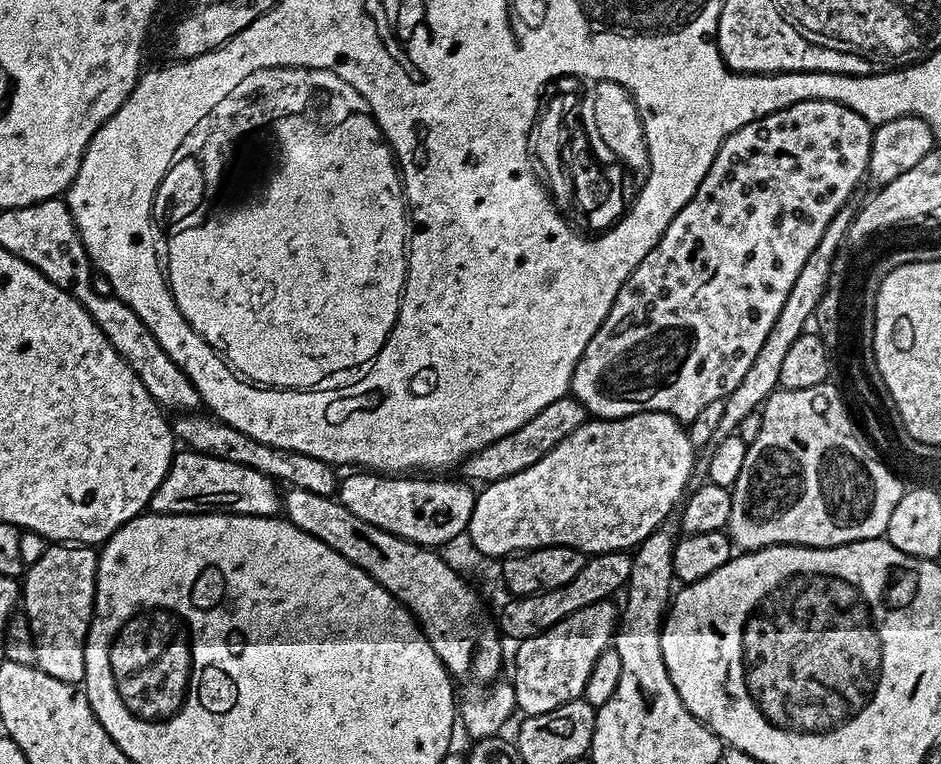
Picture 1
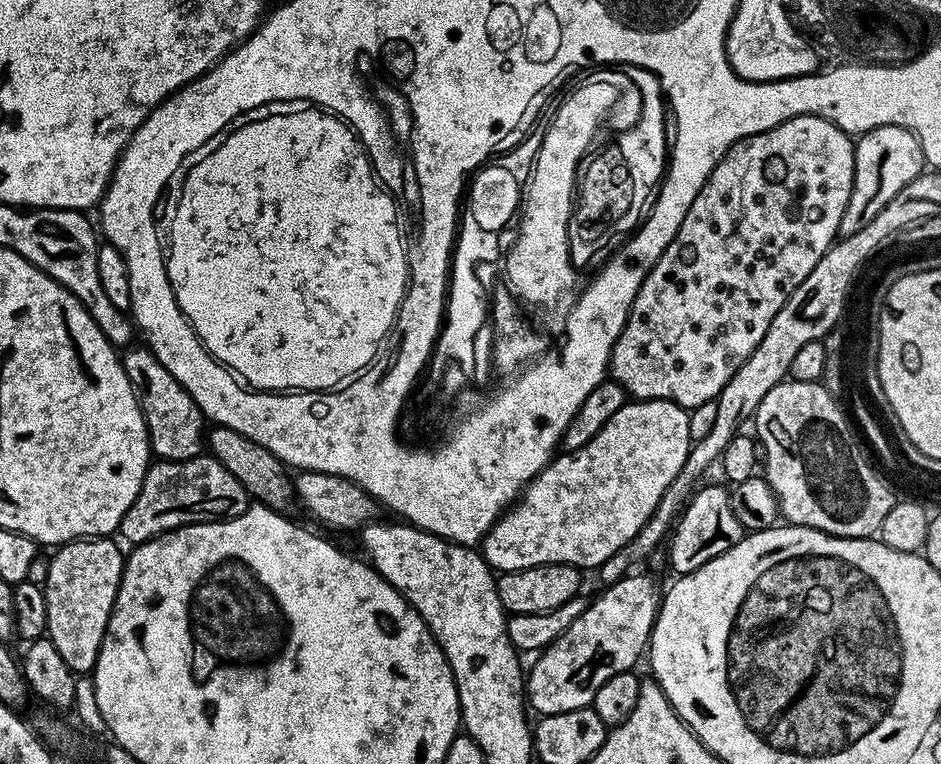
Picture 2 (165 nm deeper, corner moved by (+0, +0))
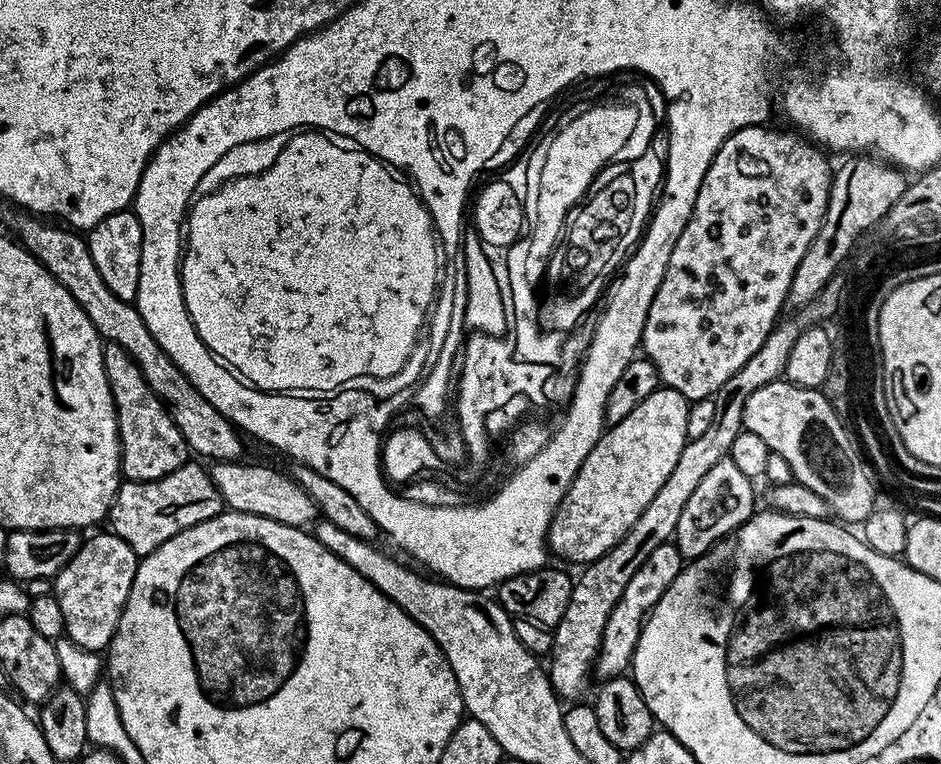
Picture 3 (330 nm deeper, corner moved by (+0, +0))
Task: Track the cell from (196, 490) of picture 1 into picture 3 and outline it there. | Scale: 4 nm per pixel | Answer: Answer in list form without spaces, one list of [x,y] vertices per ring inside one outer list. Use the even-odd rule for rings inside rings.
[[[185,462],[170,474],[157,480],[124,480],[112,503],[106,520],[111,531],[121,536],[137,557],[150,555],[162,542],[174,538],[182,530],[190,526],[198,526],[198,522],[206,522],[225,511],[226,505],[222,494],[218,494],[218,486],[214,486],[212,473],[203,463]]]

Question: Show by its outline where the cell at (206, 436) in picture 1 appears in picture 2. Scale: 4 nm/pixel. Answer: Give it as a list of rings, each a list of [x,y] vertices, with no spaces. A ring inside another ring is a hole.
[[[132,346],[123,353],[122,363],[126,370],[126,378],[130,378],[130,386],[135,390],[148,427],[148,441],[152,447],[153,457],[162,460],[189,460],[201,455],[206,448],[205,413],[190,398],[190,394],[158,362],[152,349],[147,346]]]

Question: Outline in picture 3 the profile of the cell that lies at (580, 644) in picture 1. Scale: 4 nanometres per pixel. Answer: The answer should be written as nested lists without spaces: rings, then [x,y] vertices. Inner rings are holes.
[[[669,542],[658,546],[654,554],[650,554],[647,564],[643,564],[630,578],[626,585],[626,590],[622,590],[622,598],[618,598],[618,606],[610,614],[610,622],[606,622],[606,630],[602,634],[600,643],[600,653],[596,656],[594,665],[595,675],[600,675],[601,681],[610,680],[614,676],[623,676],[629,671],[632,663],[632,655],[638,646],[638,638],[644,629],[644,621],[647,620],[652,607],[659,602],[662,594],[678,578],[680,569],[684,567],[686,561],[684,555],[676,549],[675,543]]]

